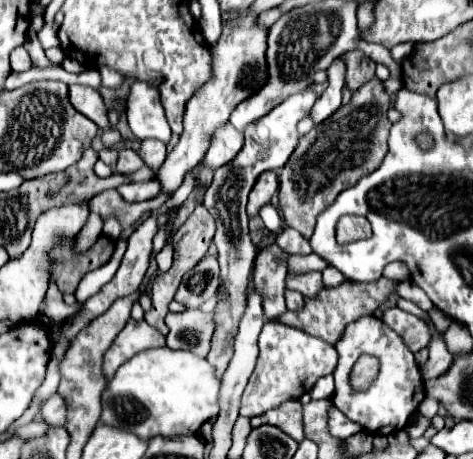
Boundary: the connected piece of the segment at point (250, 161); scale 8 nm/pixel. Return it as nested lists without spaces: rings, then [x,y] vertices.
[[[305,88],[297,94],[291,94],[285,98],[277,108],[273,108],[265,118],[253,122],[249,130],[245,130],[245,146],[241,154],[229,166],[221,166],[221,170],[215,172],[211,186],[205,192],[203,206],[215,216],[217,220],[217,234],[213,238],[217,252],[219,252],[219,266],[221,266],[221,282],[225,284],[225,296],[217,306],[217,330],[213,334],[213,346],[207,354],[207,360],[217,368],[217,374],[223,374],[229,358],[233,356],[233,340],[237,334],[237,322],[245,310],[245,298],[247,298],[247,284],[251,278],[251,268],[255,260],[255,246],[251,244],[249,230],[247,230],[247,196],[255,184],[255,180],[267,172],[283,168],[289,156],[298,145],[299,134],[297,122],[303,120],[313,104],[317,102],[319,94],[315,94],[311,88]]]

